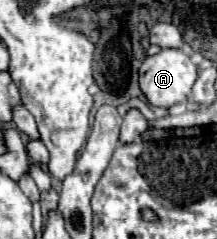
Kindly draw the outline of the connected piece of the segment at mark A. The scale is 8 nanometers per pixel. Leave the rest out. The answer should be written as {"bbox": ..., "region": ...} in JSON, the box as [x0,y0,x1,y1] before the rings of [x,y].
{"bbox":[139,48,197,108],"region":[[[175,48],[175,50],[161,50],[155,56],[147,56],[145,62],[139,68],[139,86],[145,94],[145,98],[149,100],[151,106],[159,106],[159,108],[169,108],[173,104],[181,104],[189,98],[193,82],[197,78],[197,66],[191,62],[191,58]]]}

